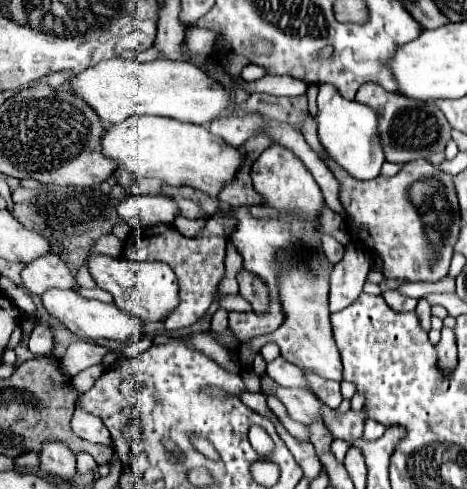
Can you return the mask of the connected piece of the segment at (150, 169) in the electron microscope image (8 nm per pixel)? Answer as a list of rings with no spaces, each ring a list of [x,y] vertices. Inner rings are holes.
[[[154,115],[130,117],[118,125],[110,125],[102,133],[100,145],[108,159],[114,159],[134,177],[156,177],[166,185],[188,185],[212,197],[218,197],[222,185],[234,179],[242,163],[238,149],[212,135],[206,127]]]

